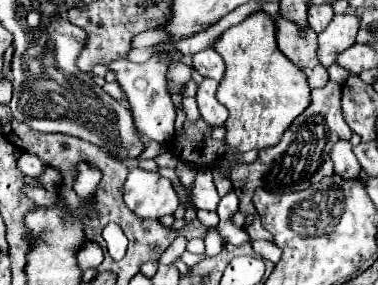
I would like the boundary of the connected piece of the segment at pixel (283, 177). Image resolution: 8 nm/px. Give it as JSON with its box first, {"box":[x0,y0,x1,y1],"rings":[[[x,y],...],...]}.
{"box":[255,82,353,194],"rings":[[[329,82],[323,90],[311,90],[311,104],[299,118],[295,118],[295,122],[291,122],[281,142],[259,152],[273,154],[273,162],[261,162],[261,174],[255,174],[255,190],[259,184],[279,184],[279,194],[291,194],[335,174],[329,156],[331,148],[337,140],[349,140],[353,134],[341,114],[339,90],[341,86],[337,82]]]}

